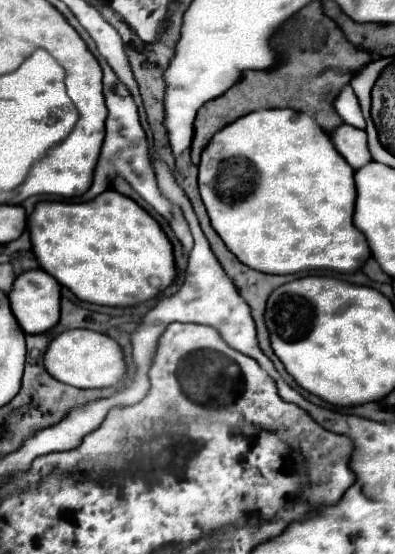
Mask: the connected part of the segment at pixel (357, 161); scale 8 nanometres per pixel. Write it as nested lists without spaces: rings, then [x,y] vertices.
[[[340,125],[330,137],[338,153],[350,163],[352,169],[360,169],[372,161],[372,155],[366,143],[366,131],[354,129],[350,125]]]

